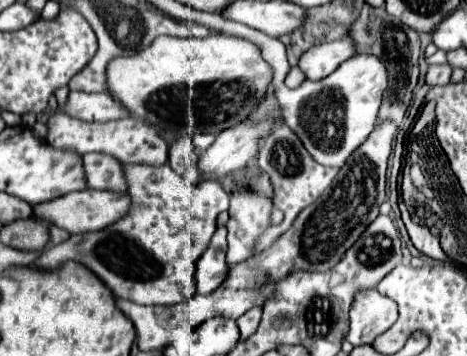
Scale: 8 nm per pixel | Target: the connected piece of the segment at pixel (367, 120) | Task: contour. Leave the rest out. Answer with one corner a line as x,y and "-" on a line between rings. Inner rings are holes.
354,53
334,73
330,73
328,77
324,77
320,81
304,81
300,87
288,89
282,83
282,71
280,71
274,77
274,87
276,87
276,99
280,101
280,107
284,111
286,125
298,135
298,139
304,143
304,147
314,157
314,161
318,161
322,165
340,167
342,163
346,163
346,159
352,155
352,151
358,149
358,145
362,145
362,141
366,141
366,137
374,129
378,107
380,107
382,95
388,87
388,67
374,55

